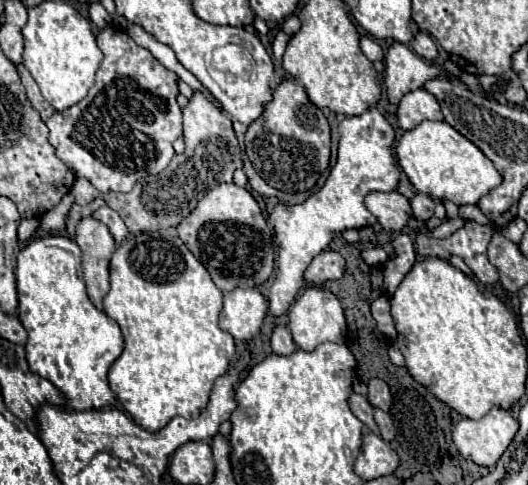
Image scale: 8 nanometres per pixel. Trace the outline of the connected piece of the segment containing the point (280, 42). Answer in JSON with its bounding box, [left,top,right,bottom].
[272,31,288,59]

